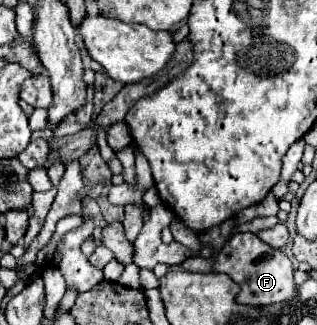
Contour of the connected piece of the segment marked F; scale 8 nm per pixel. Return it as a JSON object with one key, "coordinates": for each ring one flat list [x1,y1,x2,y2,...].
{"coordinates":[[238,233,234,235,214,257,214,265,212,265,214,273,226,273,234,279,234,283,238,283,240,291,236,295,236,301,242,305,272,305,272,303,280,303,280,301,288,301,288,297,292,297,292,293,296,293,296,285,294,285,294,269,290,259,286,257,284,251,274,249,270,245,266,245,264,241,260,241,254,233]]}

